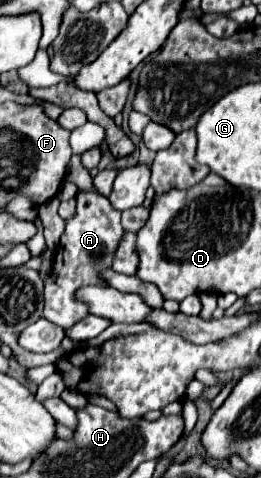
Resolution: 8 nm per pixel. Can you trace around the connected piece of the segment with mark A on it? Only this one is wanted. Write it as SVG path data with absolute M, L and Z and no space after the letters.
M79 192L75 214L65 220L65 232L61 236L61 244L53 256L53 268L49 278L45 280L45 310L43 316L61 328L71 328L79 320L87 316L85 304L77 300L77 288L85 284L101 284L109 286L101 276L101 270L109 270L113 264L113 252L117 252L117 244L121 242L121 212L113 210L109 200L99 194Z

